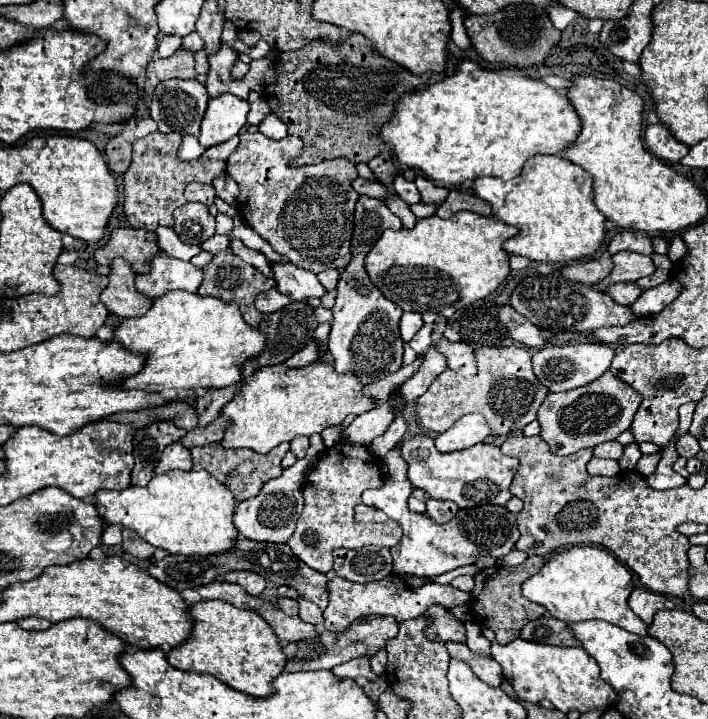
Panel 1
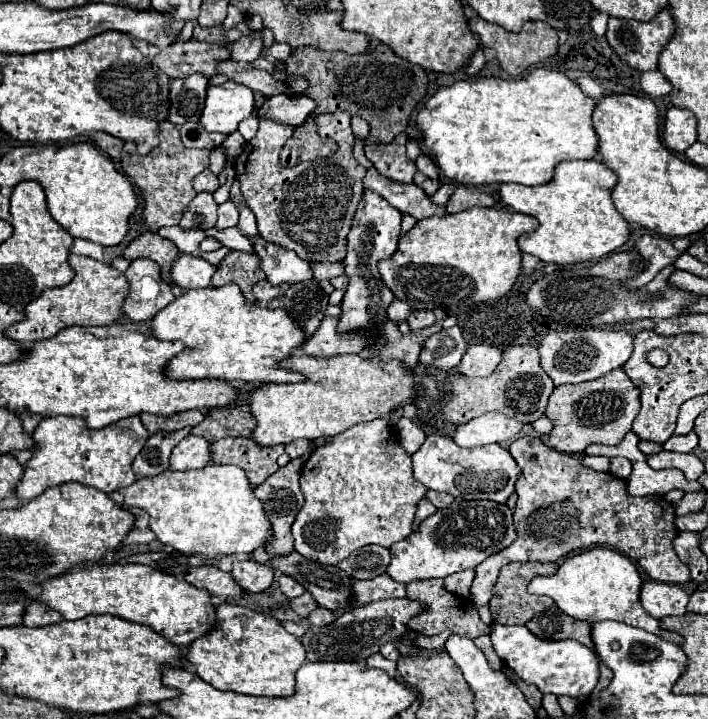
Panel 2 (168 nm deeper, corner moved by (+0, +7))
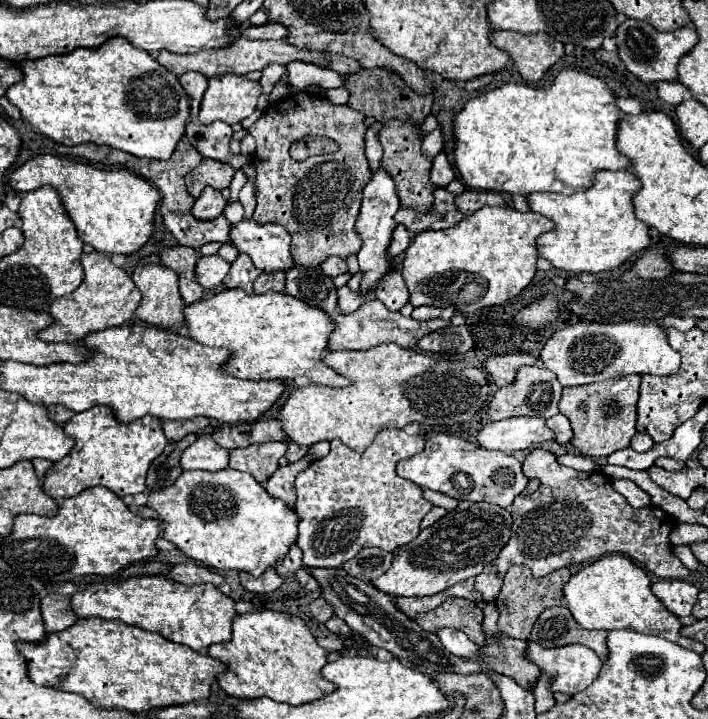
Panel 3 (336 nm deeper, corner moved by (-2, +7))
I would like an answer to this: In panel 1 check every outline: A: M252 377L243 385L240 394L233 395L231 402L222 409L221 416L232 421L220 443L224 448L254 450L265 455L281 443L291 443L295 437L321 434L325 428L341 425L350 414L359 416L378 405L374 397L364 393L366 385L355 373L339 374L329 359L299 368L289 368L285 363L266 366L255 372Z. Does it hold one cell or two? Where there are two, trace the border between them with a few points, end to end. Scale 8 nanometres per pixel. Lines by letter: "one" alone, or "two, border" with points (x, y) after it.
A: one

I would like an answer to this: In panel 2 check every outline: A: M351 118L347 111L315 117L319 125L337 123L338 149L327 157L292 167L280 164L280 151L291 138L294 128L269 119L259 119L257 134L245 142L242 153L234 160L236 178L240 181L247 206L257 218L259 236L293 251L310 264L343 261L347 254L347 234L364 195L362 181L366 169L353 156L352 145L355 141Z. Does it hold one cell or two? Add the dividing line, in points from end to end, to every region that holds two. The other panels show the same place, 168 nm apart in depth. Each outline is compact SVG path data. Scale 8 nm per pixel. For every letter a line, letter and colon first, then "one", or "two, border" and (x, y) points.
A: one

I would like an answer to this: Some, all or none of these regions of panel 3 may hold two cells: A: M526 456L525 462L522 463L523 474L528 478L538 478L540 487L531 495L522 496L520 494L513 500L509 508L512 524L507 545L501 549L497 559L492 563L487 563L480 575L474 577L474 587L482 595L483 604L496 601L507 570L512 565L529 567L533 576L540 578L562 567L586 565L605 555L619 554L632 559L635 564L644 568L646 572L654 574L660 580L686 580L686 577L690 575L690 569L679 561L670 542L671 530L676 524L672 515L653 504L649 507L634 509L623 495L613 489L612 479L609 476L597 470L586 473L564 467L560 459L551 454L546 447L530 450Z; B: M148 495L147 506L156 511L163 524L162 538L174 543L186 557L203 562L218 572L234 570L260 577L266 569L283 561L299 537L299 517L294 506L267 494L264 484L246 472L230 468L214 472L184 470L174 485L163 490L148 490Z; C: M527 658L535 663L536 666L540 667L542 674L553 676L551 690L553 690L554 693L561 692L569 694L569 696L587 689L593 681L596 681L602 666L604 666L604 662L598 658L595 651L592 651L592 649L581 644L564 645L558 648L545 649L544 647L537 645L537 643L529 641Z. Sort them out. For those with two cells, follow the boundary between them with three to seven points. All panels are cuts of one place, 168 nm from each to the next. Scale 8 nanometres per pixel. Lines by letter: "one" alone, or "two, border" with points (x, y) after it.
A: one
B: one
C: one

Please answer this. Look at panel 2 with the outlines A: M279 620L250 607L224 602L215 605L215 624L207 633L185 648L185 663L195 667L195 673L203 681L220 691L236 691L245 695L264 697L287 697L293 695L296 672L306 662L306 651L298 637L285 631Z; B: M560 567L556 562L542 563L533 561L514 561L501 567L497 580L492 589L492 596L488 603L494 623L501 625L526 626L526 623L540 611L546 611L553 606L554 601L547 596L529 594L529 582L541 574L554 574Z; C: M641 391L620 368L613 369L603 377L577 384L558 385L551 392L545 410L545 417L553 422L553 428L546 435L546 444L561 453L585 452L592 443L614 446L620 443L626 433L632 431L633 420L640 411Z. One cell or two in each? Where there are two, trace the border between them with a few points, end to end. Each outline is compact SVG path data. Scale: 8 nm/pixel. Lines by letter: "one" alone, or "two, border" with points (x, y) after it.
A: one
B: one
C: one

